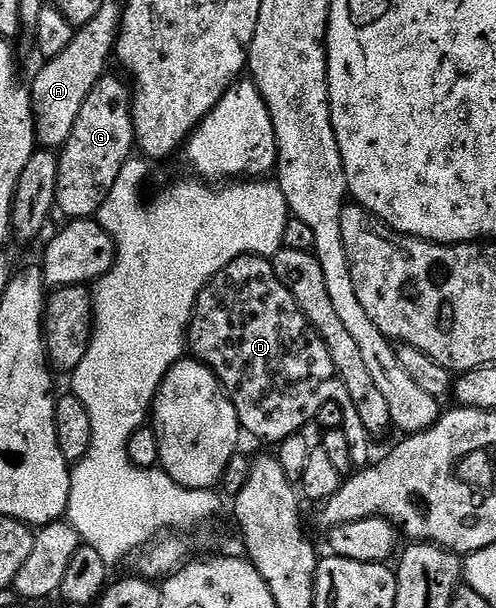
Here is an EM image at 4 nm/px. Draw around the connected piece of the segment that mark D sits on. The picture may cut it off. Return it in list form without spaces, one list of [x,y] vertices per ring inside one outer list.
[[[239,256],[234,262],[230,262],[223,270],[213,278],[208,285],[201,290],[196,299],[196,305],[192,309],[192,320],[188,323],[186,333],[186,348],[190,353],[191,359],[200,361],[212,373],[215,374],[220,387],[224,389],[224,395],[234,406],[234,410],[240,419],[240,427],[245,433],[257,436],[260,440],[269,440],[272,446],[279,445],[280,441],[297,435],[315,417],[317,410],[332,401],[339,401],[342,396],[342,385],[335,370],[334,364],[324,346],[323,341],[313,331],[312,325],[307,318],[300,312],[286,286],[278,281],[272,269],[271,259],[263,256]]]

